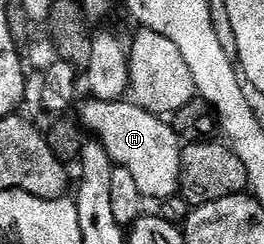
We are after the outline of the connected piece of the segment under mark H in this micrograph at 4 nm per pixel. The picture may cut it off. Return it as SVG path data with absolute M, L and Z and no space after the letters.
M88 99L80 109L78 121L95 140L106 147L110 159L119 168L130 171L138 182L141 198L156 197L162 202L180 193L180 151L182 142L163 116L146 111L131 99L98 101Z

